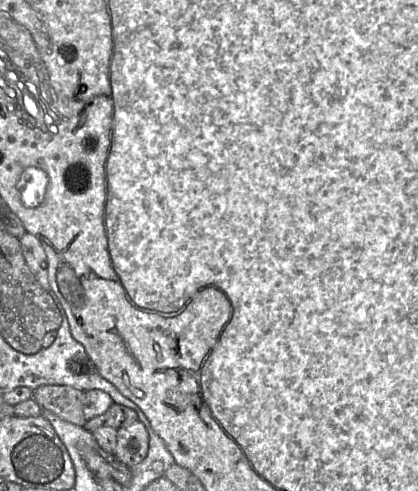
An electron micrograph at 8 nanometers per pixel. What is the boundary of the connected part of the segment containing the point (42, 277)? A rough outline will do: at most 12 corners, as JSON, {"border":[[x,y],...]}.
{"border":[[26,232],[19,241],[26,264],[52,298],[65,310],[49,284],[47,256],[39,239]]}

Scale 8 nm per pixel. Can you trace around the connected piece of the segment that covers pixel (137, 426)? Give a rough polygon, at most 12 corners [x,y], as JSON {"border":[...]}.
{"border":[[136,421],[116,430],[114,457],[129,468],[149,449],[145,426]]}

